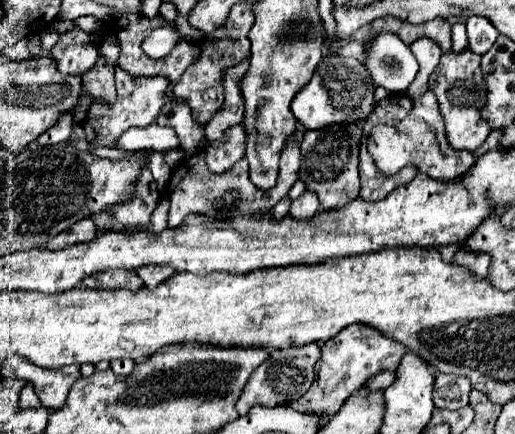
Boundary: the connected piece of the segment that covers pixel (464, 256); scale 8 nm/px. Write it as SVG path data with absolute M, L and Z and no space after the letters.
M460 247L452 259L456 265L462 265L466 269L472 269L476 277L486 277L488 275L488 267L490 267L490 255L486 253L478 253L478 251L466 251L464 247Z

